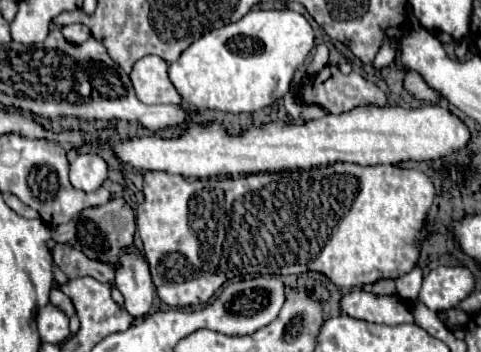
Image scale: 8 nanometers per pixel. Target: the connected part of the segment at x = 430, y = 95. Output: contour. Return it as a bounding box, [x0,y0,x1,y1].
[405,73,439,103]

